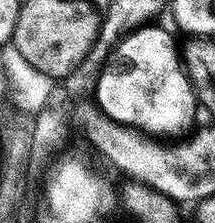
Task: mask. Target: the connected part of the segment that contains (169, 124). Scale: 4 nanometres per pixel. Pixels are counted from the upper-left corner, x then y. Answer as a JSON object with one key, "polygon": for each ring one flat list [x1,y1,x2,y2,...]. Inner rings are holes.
{"polygon":[[153,26,137,27,129,33,128,36,122,37,117,41,112,52,108,58,108,64,99,74,98,84,95,91,95,98,97,98,97,104,102,108,101,112,106,117,112,119,115,123,124,124,128,128,136,129,138,132,144,133,149,138,162,138,161,136,179,136,177,138,184,137,184,132,188,130,193,124,193,119,196,118,197,112,199,113,199,105,197,103,197,95,193,93,193,87,189,81,189,76,185,73,183,67,182,57,179,55,179,50,173,46,173,38,165,28,151,28]]}

